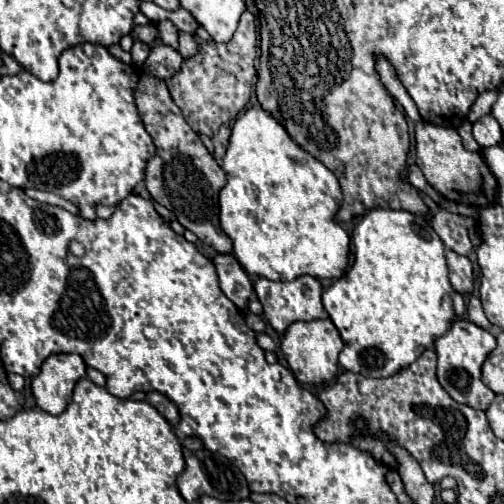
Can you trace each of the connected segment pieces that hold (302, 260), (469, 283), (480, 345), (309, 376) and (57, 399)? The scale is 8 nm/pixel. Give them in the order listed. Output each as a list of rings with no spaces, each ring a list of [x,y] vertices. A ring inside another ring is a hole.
[[[262,107],[244,111],[232,125],[232,137],[224,155],[222,169],[226,173],[226,187],[220,191],[220,225],[234,243],[234,257],[250,275],[272,281],[294,281],[300,275],[318,279],[340,279],[348,265],[350,237],[334,221],[342,203],[342,191],[336,175],[318,159],[300,149],[284,125],[266,113]]]
[[[446,249],[446,259],[448,259],[448,271],[450,271],[450,283],[454,291],[460,295],[470,295],[474,289],[474,269],[472,261],[464,255],[458,255],[450,249]]]
[[[454,319],[452,327],[446,335],[436,339],[436,353],[438,353],[438,381],[444,387],[444,391],[458,403],[468,405],[472,409],[486,411],[496,397],[480,379],[482,363],[486,361],[488,353],[496,347],[496,339],[492,333],[476,327],[474,323],[466,319]]]
[[[330,319],[296,321],[284,331],[284,337],[280,343],[280,349],[288,361],[288,367],[292,369],[294,377],[302,385],[330,383],[338,375],[338,353],[342,351],[342,347],[344,343]]]
[[[50,355],[32,379],[32,393],[38,407],[60,415],[72,397],[76,381],[82,377],[86,377],[86,365],[80,355]]]

